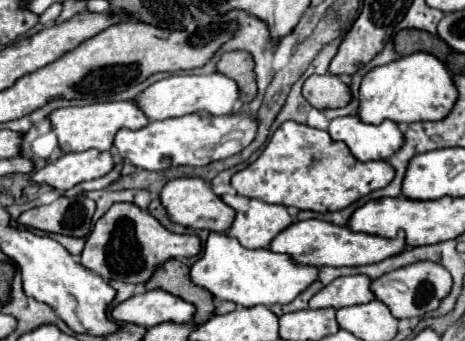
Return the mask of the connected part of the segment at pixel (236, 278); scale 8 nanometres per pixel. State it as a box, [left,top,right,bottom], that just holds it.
[190,232,318,306]

